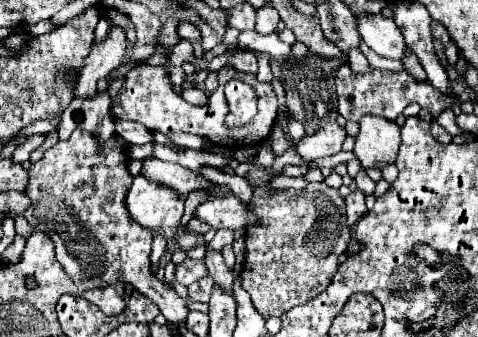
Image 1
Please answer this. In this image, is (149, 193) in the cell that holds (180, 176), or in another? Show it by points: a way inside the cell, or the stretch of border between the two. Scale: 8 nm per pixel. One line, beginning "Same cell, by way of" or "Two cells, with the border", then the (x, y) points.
Two cells, with the border (140, 175), (143, 175), (149, 182), (169, 187), (169, 190), (175, 191), (178, 194), (178, 197), (182, 198)

